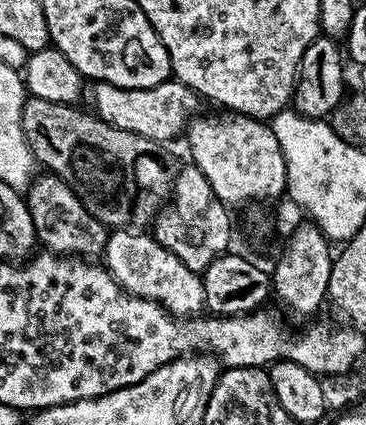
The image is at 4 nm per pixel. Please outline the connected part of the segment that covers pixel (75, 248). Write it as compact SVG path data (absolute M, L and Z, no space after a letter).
M49 171L35 176L30 188L25 190L26 206L32 215L34 236L43 250L56 253L59 257L76 257L79 259L98 259L105 254L107 226L97 219L80 203L80 199L55 173Z

